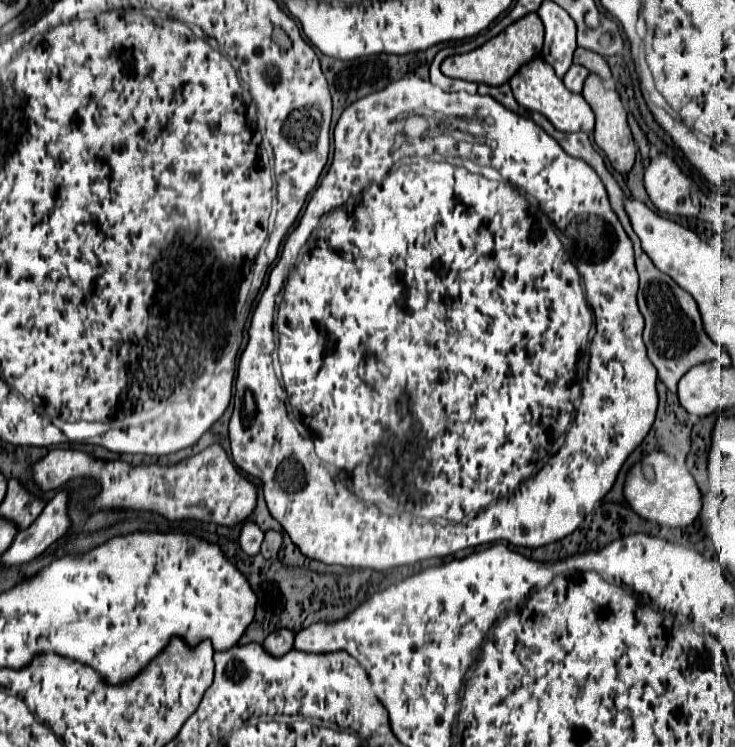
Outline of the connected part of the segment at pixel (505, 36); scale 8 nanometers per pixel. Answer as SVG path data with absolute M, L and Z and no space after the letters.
M529 13L529 15L521 17L519 21L515 21L513 25L509 25L497 37L489 39L479 49L463 53L463 55L449 57L445 61L445 73L449 77L459 77L463 81L485 83L485 85L497 87L497 85L507 83L521 65L525 65L527 61L537 57L541 53L541 47L543 47L543 23L541 23L537 13Z

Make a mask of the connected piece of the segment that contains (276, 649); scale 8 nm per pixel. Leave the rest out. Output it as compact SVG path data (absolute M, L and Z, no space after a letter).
M277 629L277 631L273 631L273 633L265 639L263 647L265 647L271 655L281 657L281 655L285 655L287 651L293 649L293 637L295 637L295 633L293 633L291 629Z

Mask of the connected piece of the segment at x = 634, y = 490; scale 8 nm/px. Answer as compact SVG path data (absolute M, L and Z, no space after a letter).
M651 451L627 473L623 487L625 501L643 519L667 527L687 527L701 511L701 493L687 467L665 451Z

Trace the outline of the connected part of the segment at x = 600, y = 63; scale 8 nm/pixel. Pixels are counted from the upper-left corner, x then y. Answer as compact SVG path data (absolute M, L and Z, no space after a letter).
M575 49L573 57L575 57L573 61L575 61L577 65L583 65L583 67L589 69L591 73L599 75L603 81L611 79L611 71L609 71L609 67L607 67L607 63L605 63L605 59L603 59L601 55L597 55L597 53L593 53L593 51L585 51L585 49Z

